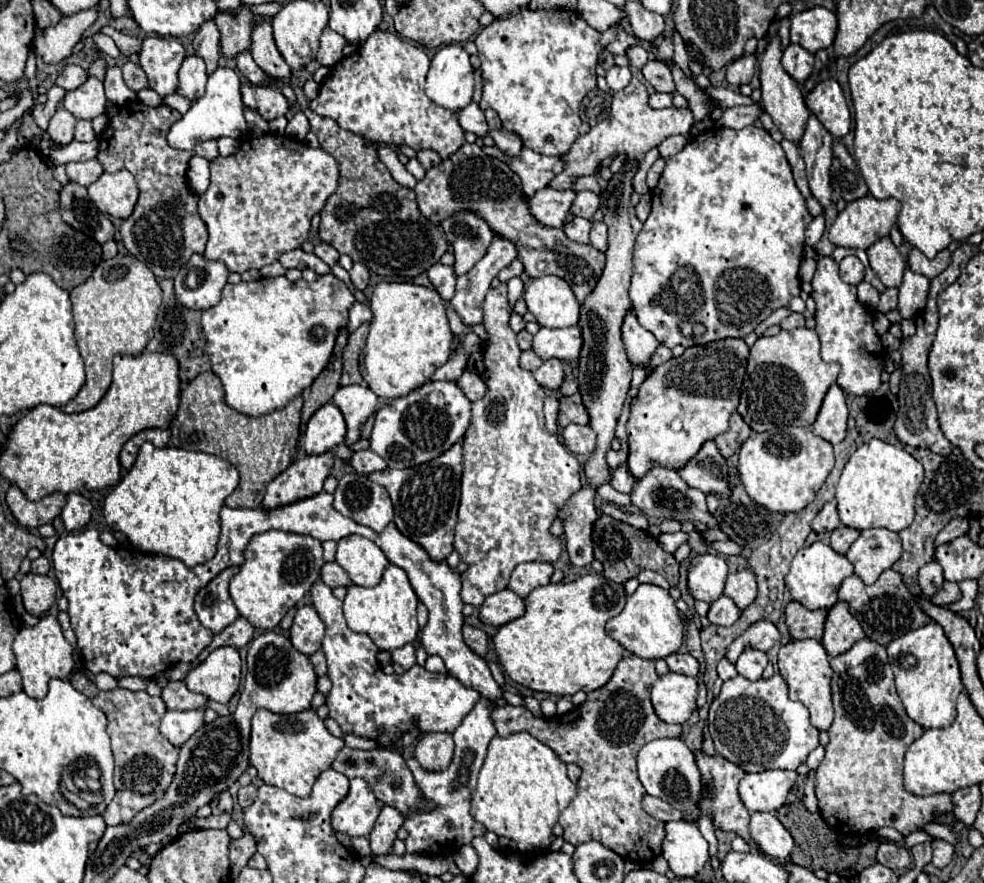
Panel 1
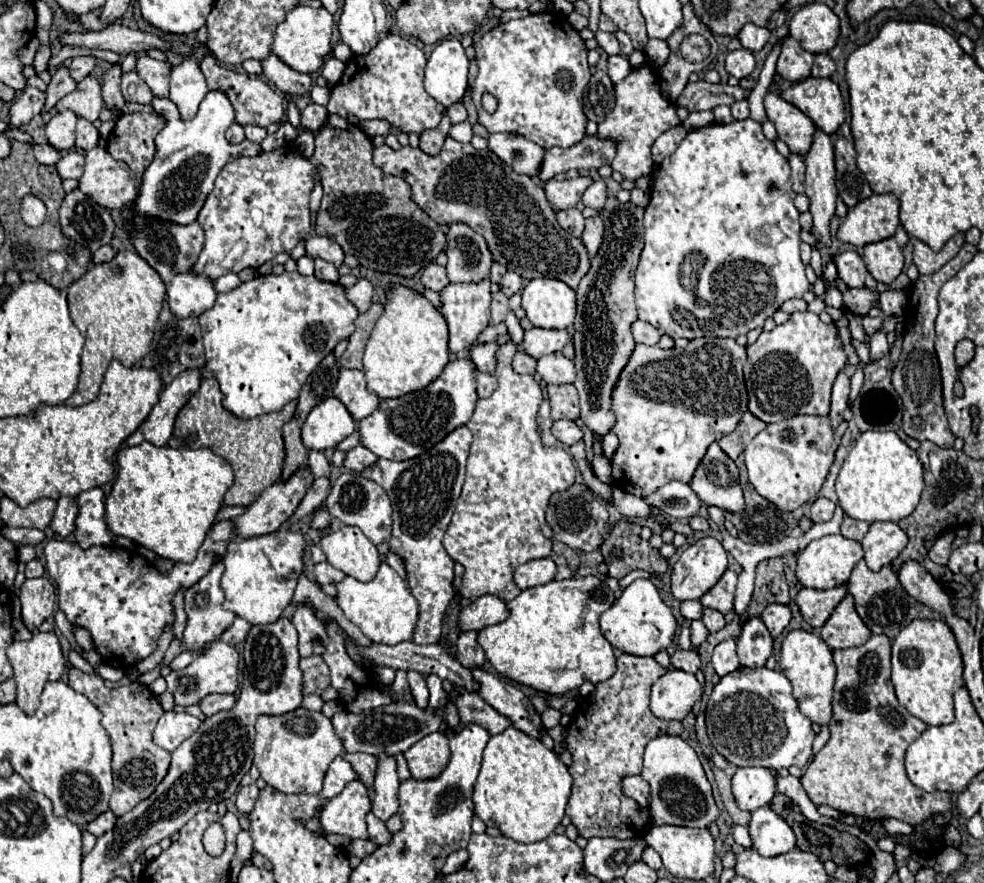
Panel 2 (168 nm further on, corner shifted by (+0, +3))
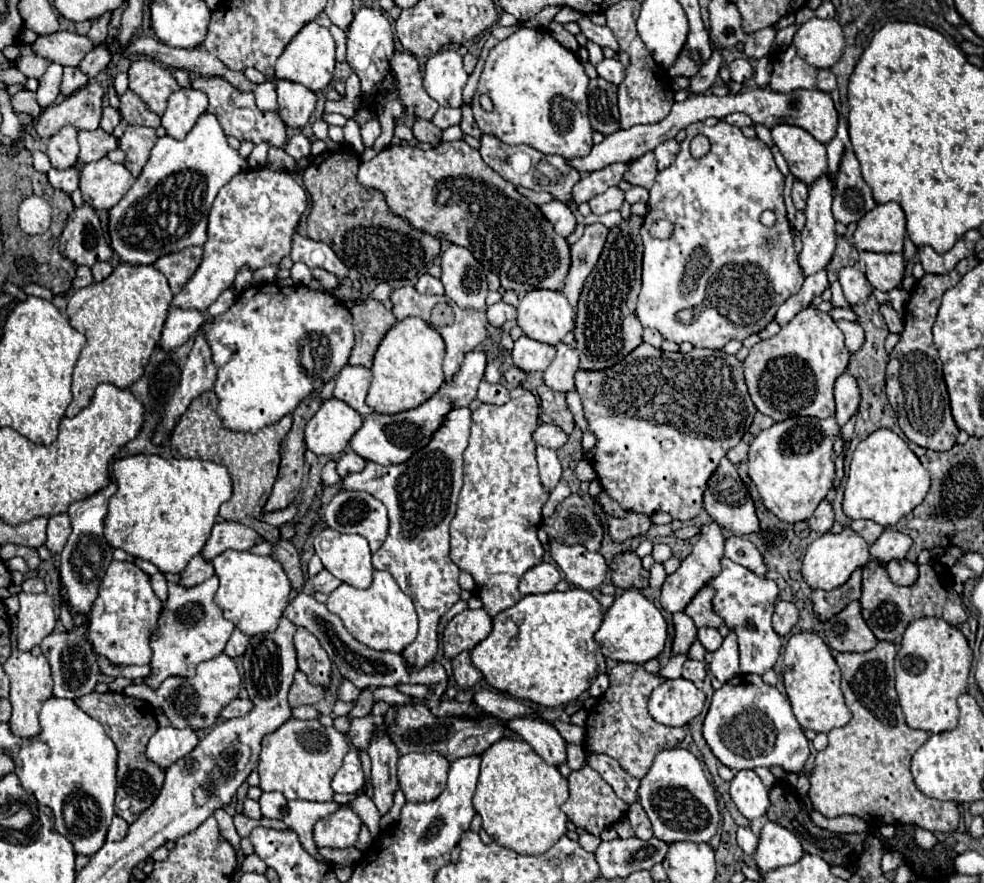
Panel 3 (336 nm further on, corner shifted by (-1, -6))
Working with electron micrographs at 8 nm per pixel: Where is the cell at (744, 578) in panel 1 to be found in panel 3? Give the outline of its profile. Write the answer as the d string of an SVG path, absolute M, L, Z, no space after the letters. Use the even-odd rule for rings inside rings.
M701 587L697 591L697 595L693 597L693 601L685 607L685 613L693 619L695 627L713 627L713 629L717 629L717 627L723 625L721 617L717 617L713 613L713 607L711 607L713 593L715 591L709 589L709 587Z

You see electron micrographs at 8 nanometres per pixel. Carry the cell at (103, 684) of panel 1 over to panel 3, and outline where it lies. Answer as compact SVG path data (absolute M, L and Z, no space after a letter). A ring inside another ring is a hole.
M221 653L209 661L199 663L195 677L169 677L157 689L151 689L147 685L129 685L125 687L125 693L149 701L153 707L159 707L175 729L189 727L193 731L201 731L217 723L221 709L229 705L229 701L237 699L239 687L241 677L235 661L229 655Z

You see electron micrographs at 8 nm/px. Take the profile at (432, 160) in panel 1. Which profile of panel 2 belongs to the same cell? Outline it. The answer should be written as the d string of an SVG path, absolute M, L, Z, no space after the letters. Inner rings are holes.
M444 114L438 128L426 130L420 134L420 150L428 152L430 156L436 156L442 150L442 144L444 144L444 138L448 136L450 126L452 126L452 122L448 120L448 114Z

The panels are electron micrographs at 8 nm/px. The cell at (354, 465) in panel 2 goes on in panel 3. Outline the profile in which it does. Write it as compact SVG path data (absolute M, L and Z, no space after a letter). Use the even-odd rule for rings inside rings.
M349 451L349 453L343 453L339 459L337 459L337 473L339 473L339 477L347 477L349 473L357 473L357 471L361 471L363 467L365 467L365 459L363 457L359 457L357 453L353 453L353 451Z

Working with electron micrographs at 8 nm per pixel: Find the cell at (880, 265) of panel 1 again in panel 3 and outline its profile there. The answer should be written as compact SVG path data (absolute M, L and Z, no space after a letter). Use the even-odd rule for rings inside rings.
M861 251L859 261L865 263L865 277L867 281L881 289L891 291L895 289L903 279L905 261L901 253L869 253Z

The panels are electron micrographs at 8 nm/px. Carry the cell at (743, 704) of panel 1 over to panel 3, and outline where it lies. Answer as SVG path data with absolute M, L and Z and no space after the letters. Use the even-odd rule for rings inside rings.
M737 675L713 693L703 721L703 737L713 755L733 771L779 765L787 773L801 773L809 757L809 741L797 723L785 695L763 683L759 675Z

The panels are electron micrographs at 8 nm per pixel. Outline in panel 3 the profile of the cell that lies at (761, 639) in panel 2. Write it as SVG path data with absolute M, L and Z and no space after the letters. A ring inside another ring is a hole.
M723 557L721 573L717 577L711 577L705 585L715 591L713 611L723 619L725 625L731 625L733 633L737 635L741 671L755 675L763 675L765 671L769 671L775 665L781 651L781 639L771 625L773 607L779 593L775 581L767 577L759 577L753 571L745 569L743 565L737 565L731 559Z

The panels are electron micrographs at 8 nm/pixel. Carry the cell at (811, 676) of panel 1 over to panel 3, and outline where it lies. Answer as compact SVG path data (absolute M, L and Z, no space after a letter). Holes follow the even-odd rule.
M797 633L787 641L783 653L783 679L793 707L793 713L803 729L817 733L829 733L835 727L843 727L851 721L851 711L845 705L839 681L841 673L827 643L815 633Z

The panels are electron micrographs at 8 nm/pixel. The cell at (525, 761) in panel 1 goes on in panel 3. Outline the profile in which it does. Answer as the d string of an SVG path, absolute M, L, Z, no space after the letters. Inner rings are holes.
M505 737L493 743L481 755L481 775L473 797L473 807L483 817L483 829L487 835L501 847L513 849L521 855L541 855L553 847L567 833L567 815L561 811L561 805L567 801L567 797L567 779L559 773L557 767L547 765L523 739Z

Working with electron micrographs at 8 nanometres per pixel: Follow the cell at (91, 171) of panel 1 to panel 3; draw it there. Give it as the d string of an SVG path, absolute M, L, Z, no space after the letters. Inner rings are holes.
M75 167L71 169L63 169L63 171L57 171L57 169L51 169L47 173L49 177L49 183L55 187L55 189L61 189L65 193L73 193L77 187L79 187L79 173Z

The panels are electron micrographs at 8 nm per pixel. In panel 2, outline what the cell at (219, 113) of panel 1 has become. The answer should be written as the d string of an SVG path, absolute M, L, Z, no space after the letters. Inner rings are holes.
M212 90L206 94L192 120L182 120L178 108L170 98L154 98L152 108L164 114L166 126L156 136L156 158L144 172L140 194L132 202L130 214L144 214L176 224L190 224L196 220L222 166L242 156L256 156L262 149L253 142L251 145L242 145L242 149L226 142L224 134L230 124L234 124L234 108L228 96L220 90Z

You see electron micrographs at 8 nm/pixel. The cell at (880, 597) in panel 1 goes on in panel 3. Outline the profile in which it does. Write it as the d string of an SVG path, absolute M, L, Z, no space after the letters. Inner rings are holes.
M869 561L863 567L863 595L861 595L859 603L863 609L863 619L867 621L869 629L875 633L875 637L883 639L883 641L891 641L891 643L901 643L907 625L921 617L939 617L951 625L961 625L967 619L965 605L953 589L953 579L951 579L949 571L943 565L939 565L937 561L919 565L917 581L907 587L895 585L889 579L889 575L881 563Z

